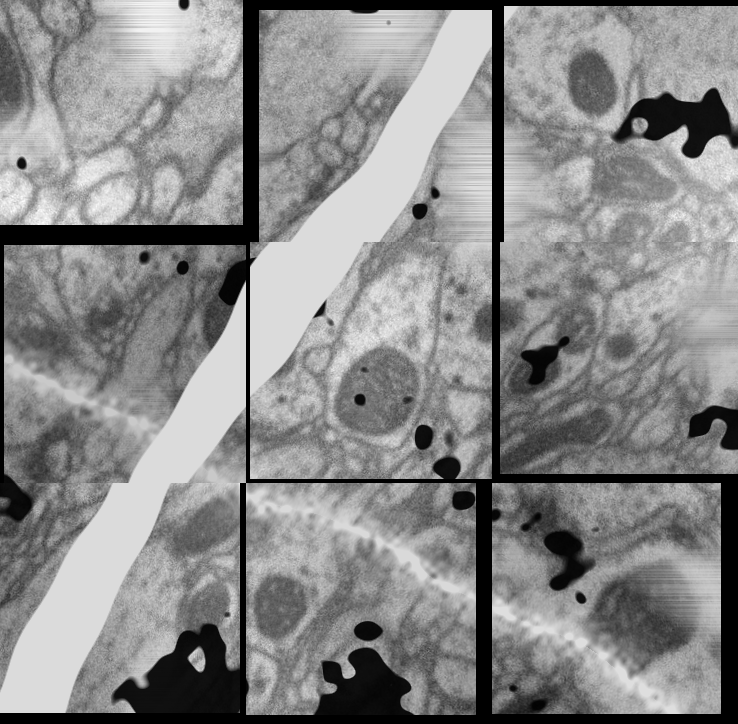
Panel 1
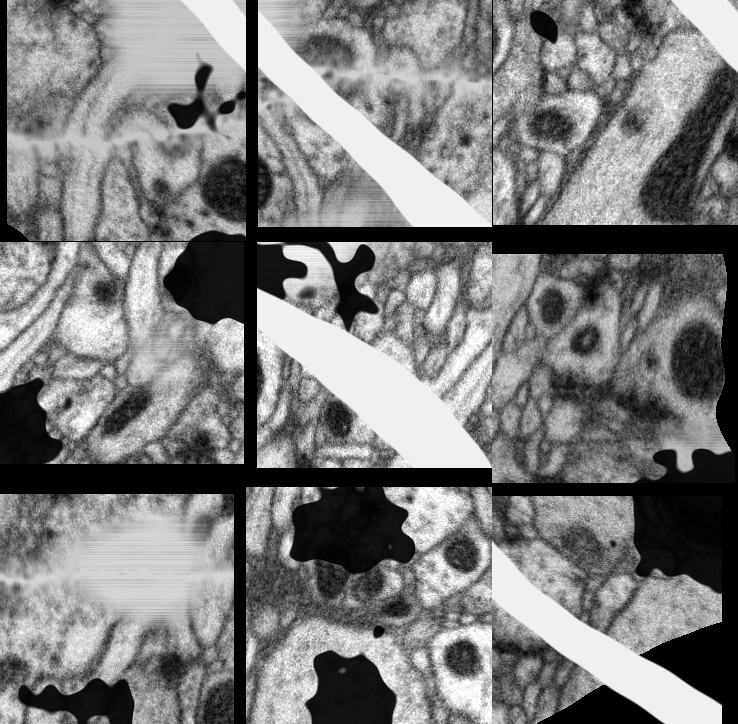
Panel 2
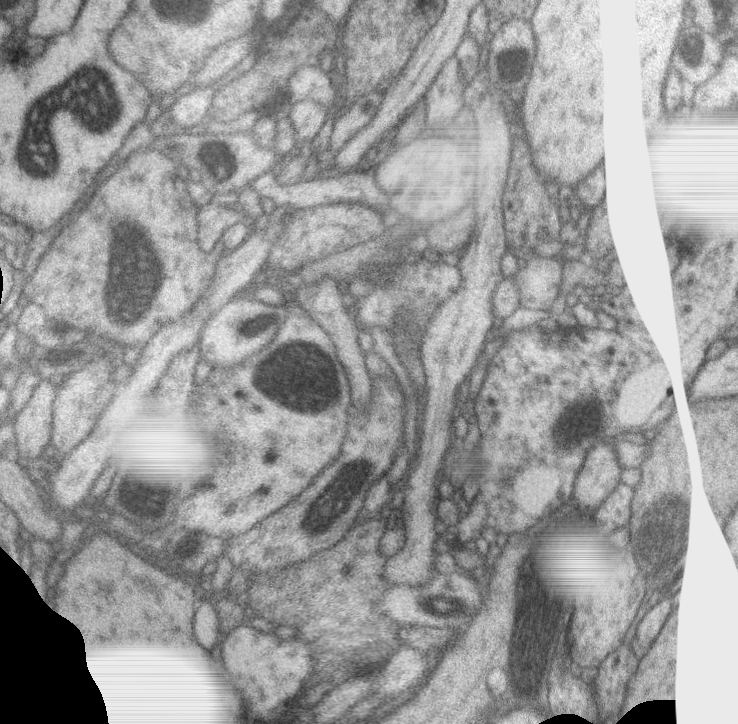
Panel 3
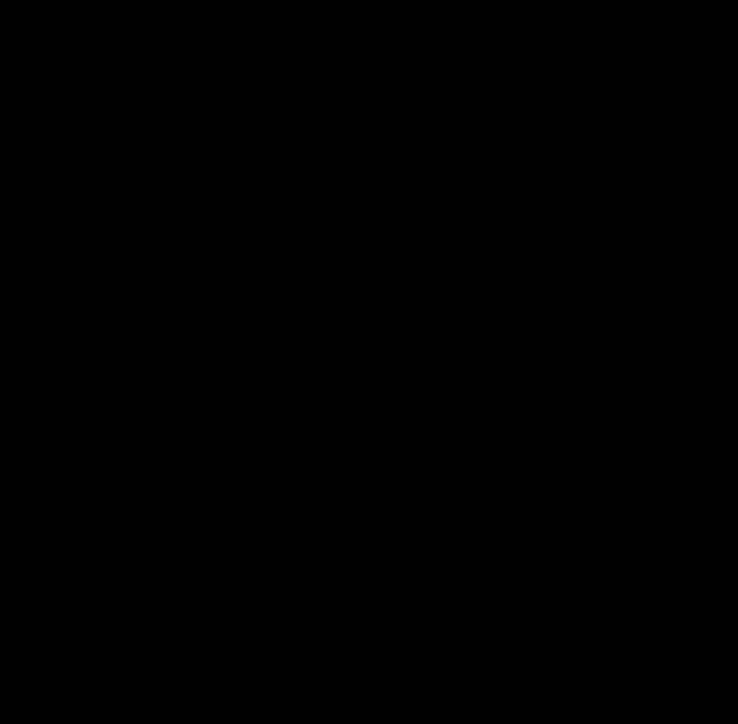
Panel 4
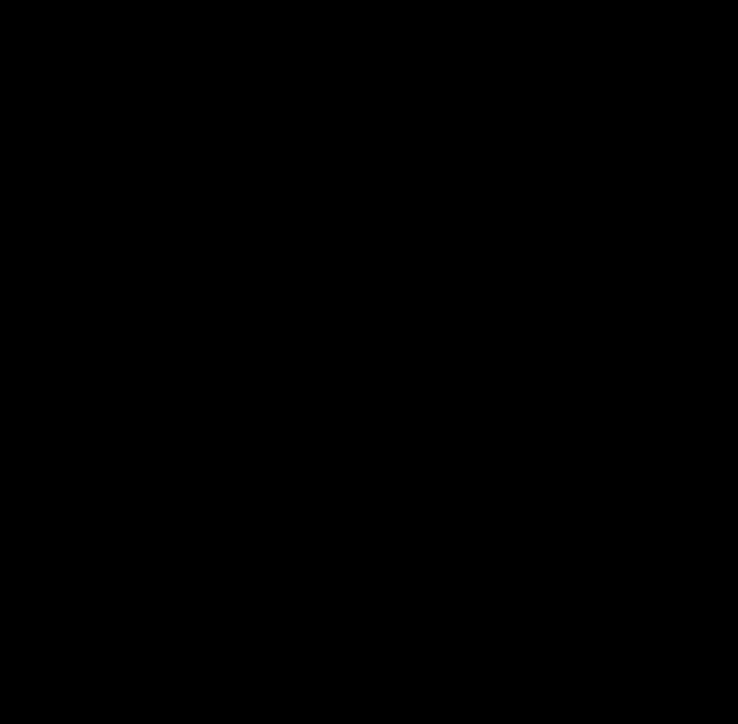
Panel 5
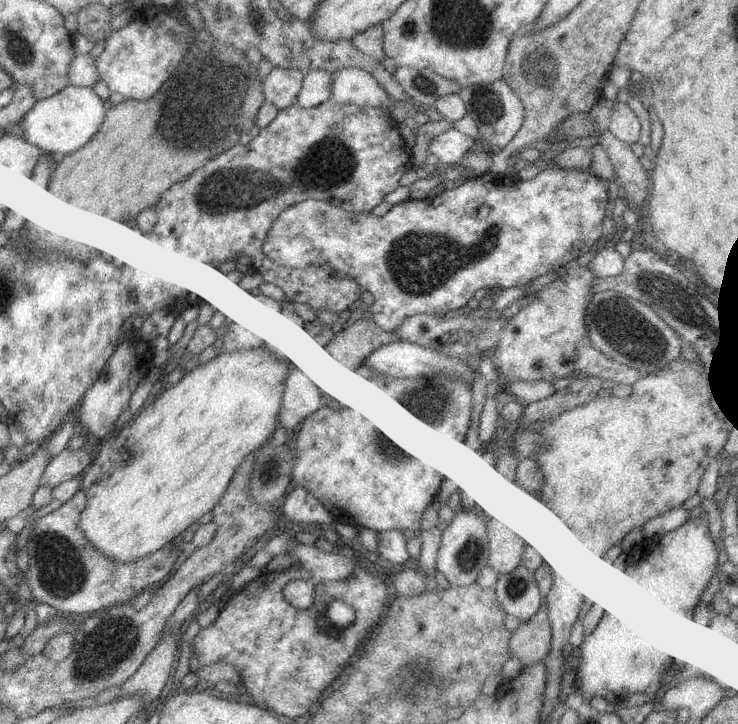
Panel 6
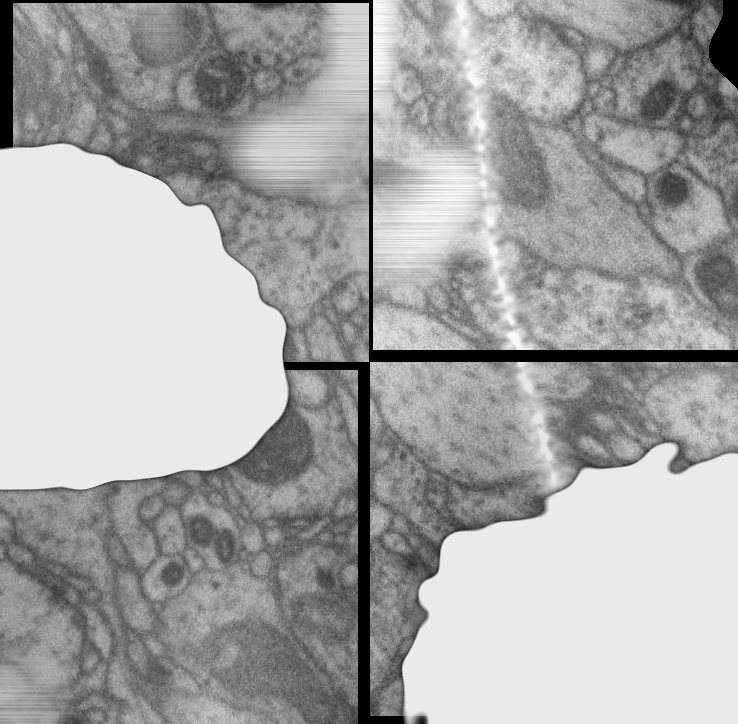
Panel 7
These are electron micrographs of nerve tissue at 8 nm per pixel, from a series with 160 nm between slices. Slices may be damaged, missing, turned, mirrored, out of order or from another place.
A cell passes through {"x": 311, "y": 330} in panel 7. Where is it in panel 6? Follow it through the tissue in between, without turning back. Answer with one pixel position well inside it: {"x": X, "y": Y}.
{"x": 348, "y": 350}

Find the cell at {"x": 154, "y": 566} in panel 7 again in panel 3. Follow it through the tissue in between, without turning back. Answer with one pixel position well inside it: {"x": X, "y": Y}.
{"x": 187, "y": 111}

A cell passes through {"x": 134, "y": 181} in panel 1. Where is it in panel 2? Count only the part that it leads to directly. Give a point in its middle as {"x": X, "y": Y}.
{"x": 124, "y": 640}

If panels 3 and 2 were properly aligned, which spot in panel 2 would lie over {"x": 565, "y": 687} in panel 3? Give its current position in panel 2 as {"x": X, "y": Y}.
{"x": 716, "y": 197}

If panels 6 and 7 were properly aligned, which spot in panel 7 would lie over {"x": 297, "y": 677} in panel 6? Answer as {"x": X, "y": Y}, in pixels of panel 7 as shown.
{"x": 350, "y": 658}

